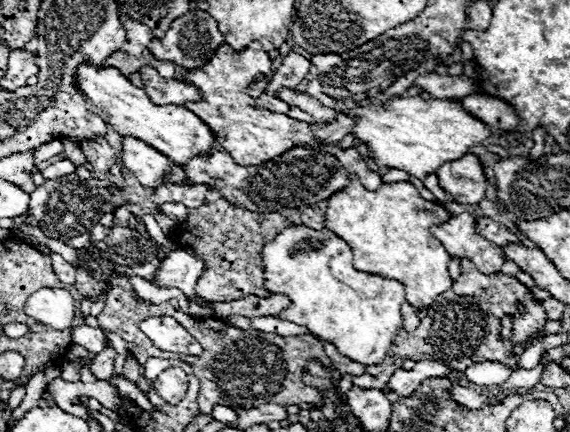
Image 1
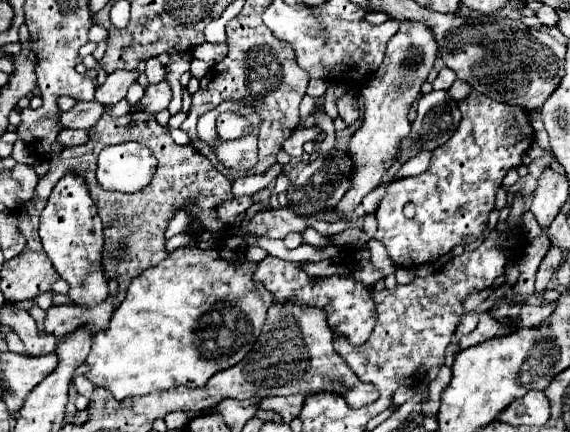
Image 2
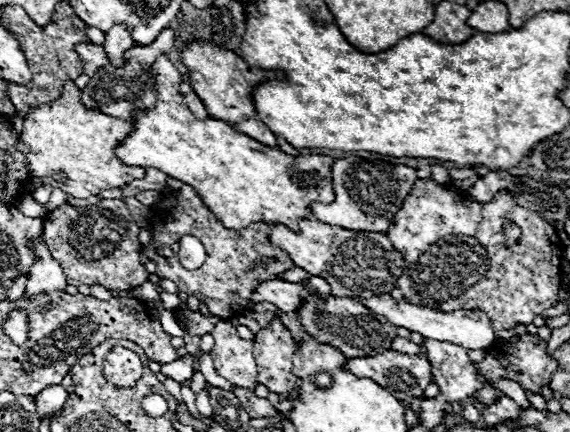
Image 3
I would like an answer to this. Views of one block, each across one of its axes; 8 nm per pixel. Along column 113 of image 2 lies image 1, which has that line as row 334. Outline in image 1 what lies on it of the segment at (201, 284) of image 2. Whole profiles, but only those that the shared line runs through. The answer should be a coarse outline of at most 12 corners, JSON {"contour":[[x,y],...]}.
{"contour":[[332,230],[262,250],[268,290],[360,364],[402,328],[404,284],[356,270]]}

